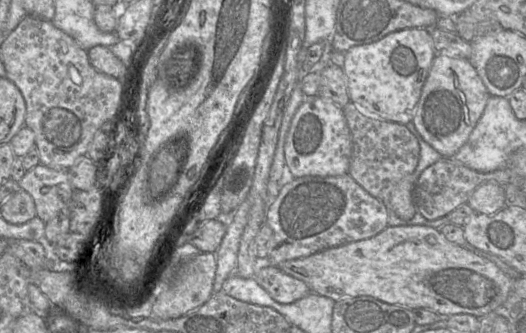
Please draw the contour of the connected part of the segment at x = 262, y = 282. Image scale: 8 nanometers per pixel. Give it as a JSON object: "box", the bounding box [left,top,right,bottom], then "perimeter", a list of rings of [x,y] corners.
{"box":[254,266,311,304],"perimeter":[[[278,266],[263,267],[256,271],[254,279],[275,301],[282,304],[293,303],[311,293],[303,281],[284,273]]]}

